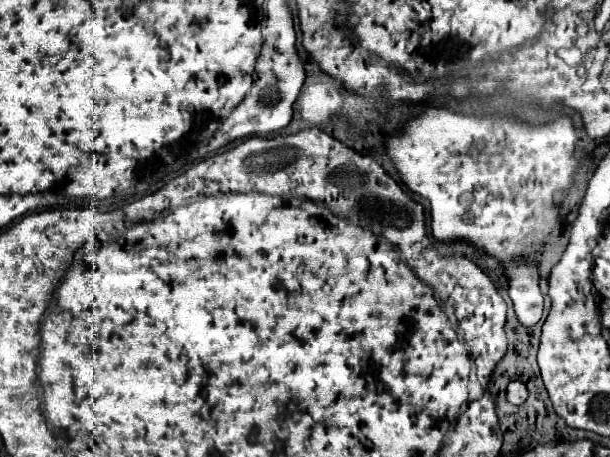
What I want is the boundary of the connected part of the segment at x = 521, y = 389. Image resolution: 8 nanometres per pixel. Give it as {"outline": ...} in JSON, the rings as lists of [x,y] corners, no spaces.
{"outline":[[[511,382],[507,386],[507,400],[511,404],[517,404],[517,406],[523,404],[527,400],[527,388],[525,388],[525,384],[523,382]]]}

